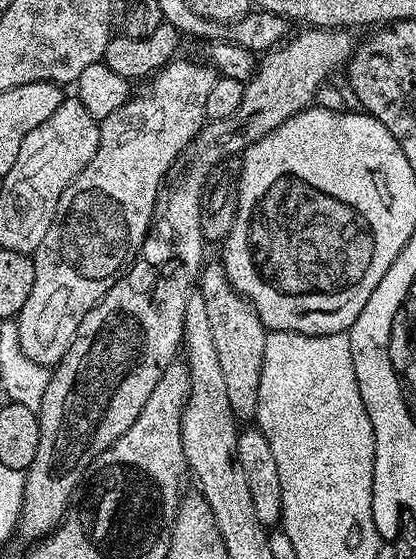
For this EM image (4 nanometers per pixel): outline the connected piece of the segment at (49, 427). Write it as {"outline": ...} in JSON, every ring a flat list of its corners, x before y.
{"outline":[[311,26,300,31,304,32,298,33,297,36,289,35,285,43,276,45,259,57,252,79,244,85,242,102,238,110,230,114,230,118,208,120,201,128,191,149,192,157,190,152,183,161,184,169,180,173,177,171,156,195,152,224,148,227,148,237,144,239,136,263,120,277,120,281,108,291,107,296,92,307,86,318,82,318,82,326,72,340,70,350,66,350,59,364,51,369,52,377,46,386,46,394,42,394,42,402,38,409,38,454,34,454,34,462,30,462,27,472,24,473,24,501,22,514,18,518,19,539,28,540,27,542,43,540,60,525,94,458,98,458,98,454,105,452,114,441,122,438,122,434,126,434,126,430,130,430,134,418,142,414,146,398,150,398,154,386,158,386,158,378,162,378,166,366,170,366,177,359,184,338,186,302,194,291,194,285,206,260,206,241,202,234,200,209,206,195,204,184,206,188,214,169,219,165,216,163,234,155,235,152,236,155,243,153,249,144,258,142,263,136,270,134,270,130,282,126,282,122,304,111,315,101,312,99,315,98,316,91,323,86,324,79,334,75,339,68,341,71,352,59,354,40,352,44,351,31]]}

